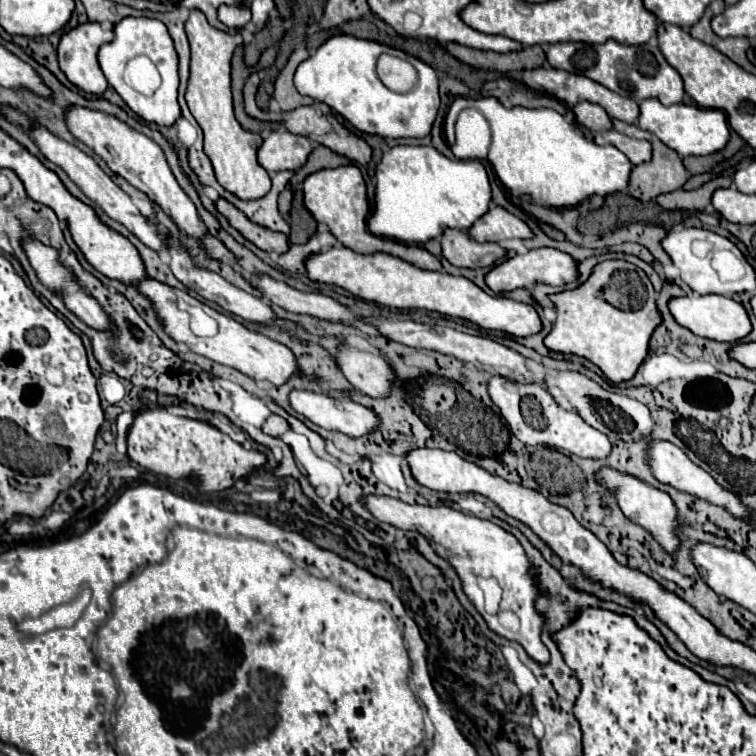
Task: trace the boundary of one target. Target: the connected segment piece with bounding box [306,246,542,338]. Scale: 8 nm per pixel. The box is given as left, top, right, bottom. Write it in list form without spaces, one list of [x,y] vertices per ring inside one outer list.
[[[334,246],[324,254],[314,254],[306,262],[310,280],[320,284],[340,286],[354,296],[376,302],[388,308],[420,308],[430,312],[440,312],[452,318],[464,318],[478,324],[482,330],[500,330],[508,336],[526,338],[542,330],[540,316],[534,306],[510,300],[506,296],[494,296],[484,292],[472,280],[464,276],[452,276],[448,272],[432,272],[404,262],[402,258],[378,252],[378,254],[358,254],[346,246]]]

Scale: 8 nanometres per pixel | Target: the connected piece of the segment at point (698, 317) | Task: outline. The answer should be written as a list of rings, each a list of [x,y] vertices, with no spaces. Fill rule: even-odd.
[[[690,294],[684,298],[672,298],[670,312],[680,326],[688,328],[696,336],[718,340],[718,342],[738,342],[752,332],[752,322],[750,322],[744,306],[732,298],[718,296],[718,294],[708,294],[708,296]]]

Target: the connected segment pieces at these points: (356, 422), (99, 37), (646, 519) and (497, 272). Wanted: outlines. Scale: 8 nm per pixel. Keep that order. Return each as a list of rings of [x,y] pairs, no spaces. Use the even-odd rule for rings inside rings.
[[[292,390],[288,400],[292,410],[310,422],[348,436],[364,436],[374,430],[374,424],[378,424],[378,420],[374,420],[374,412],[352,400],[338,400],[310,390]]]
[[[86,22],[86,24],[80,24],[76,26],[74,30],[70,30],[68,34],[62,36],[60,44],[58,44],[58,60],[60,60],[60,70],[66,74],[66,78],[78,86],[80,90],[84,92],[90,92],[90,94],[104,94],[106,88],[108,88],[108,82],[100,70],[100,64],[98,64],[98,48],[104,44],[104,42],[110,42],[112,40],[112,32],[110,30],[104,30],[98,22]]]
[[[610,466],[600,468],[596,472],[596,480],[608,492],[614,494],[614,498],[616,498],[620,510],[624,512],[624,516],[628,520],[632,520],[634,524],[644,526],[662,544],[662,548],[666,548],[666,552],[674,552],[674,548],[678,548],[678,536],[676,536],[676,528],[678,528],[678,522],[676,522],[676,506],[674,506],[672,498],[664,490],[658,490],[658,488],[646,484],[644,480],[640,480],[636,476],[630,476],[626,472],[614,470]]]
[[[536,248],[536,250],[530,250],[526,254],[516,254],[514,258],[508,258],[506,262],[494,266],[488,274],[486,274],[486,284],[496,292],[496,294],[502,294],[502,292],[512,292],[512,290],[518,290],[518,288],[528,288],[536,282],[542,282],[542,284],[550,284],[550,286],[564,286],[568,282],[574,282],[578,280],[578,262],[562,252],[562,250],[556,250],[556,248]]]

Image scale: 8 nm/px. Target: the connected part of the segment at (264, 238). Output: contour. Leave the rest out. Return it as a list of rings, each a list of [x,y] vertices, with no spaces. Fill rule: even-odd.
[[[220,198],[216,200],[216,208],[230,220],[230,224],[240,230],[240,234],[254,242],[260,250],[264,252],[276,252],[276,254],[284,254],[290,246],[290,240],[288,240],[288,234],[282,234],[282,232],[274,232],[274,230],[268,230],[268,228],[262,228],[260,224],[254,224],[246,218],[244,212],[240,212],[234,204],[230,204],[228,200]]]

